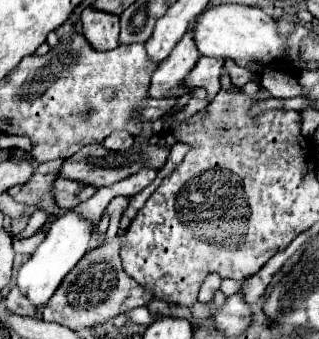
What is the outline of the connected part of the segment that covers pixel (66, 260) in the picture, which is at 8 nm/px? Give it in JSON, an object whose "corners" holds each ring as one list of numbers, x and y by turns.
{"corners":[[64,213,60,215,54,223,50,223,50,227,46,229,46,237,44,241,38,245,38,249,30,255,30,259,18,269,16,275,16,285,22,291,24,297,30,299,32,305,36,305,36,317,40,317,42,307,48,303,48,299,54,295,54,291,58,289,58,285,62,283,62,279,72,271,72,267,82,259,82,255,88,251,90,247,90,231,92,225,76,215,76,213]]}

